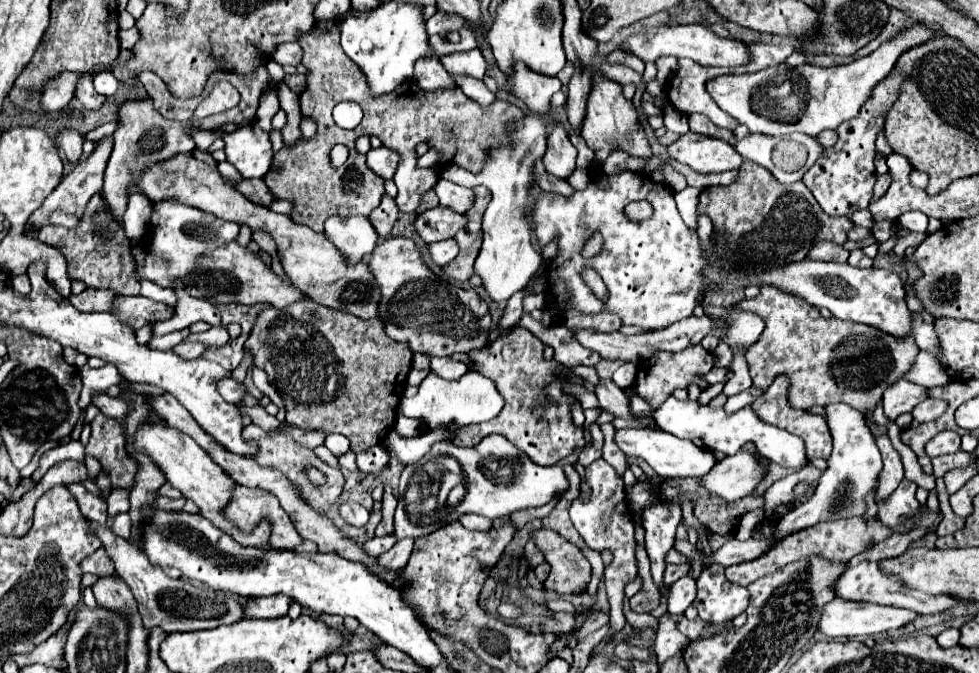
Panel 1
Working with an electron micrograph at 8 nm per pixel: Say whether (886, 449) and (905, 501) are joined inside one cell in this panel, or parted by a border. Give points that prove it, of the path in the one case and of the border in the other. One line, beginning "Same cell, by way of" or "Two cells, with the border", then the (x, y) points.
Two cells, with the border (875, 498), (879, 498), (879, 500), (885, 500), (886, 497), (889, 497), (898, 488), (898, 485), (905, 478)

